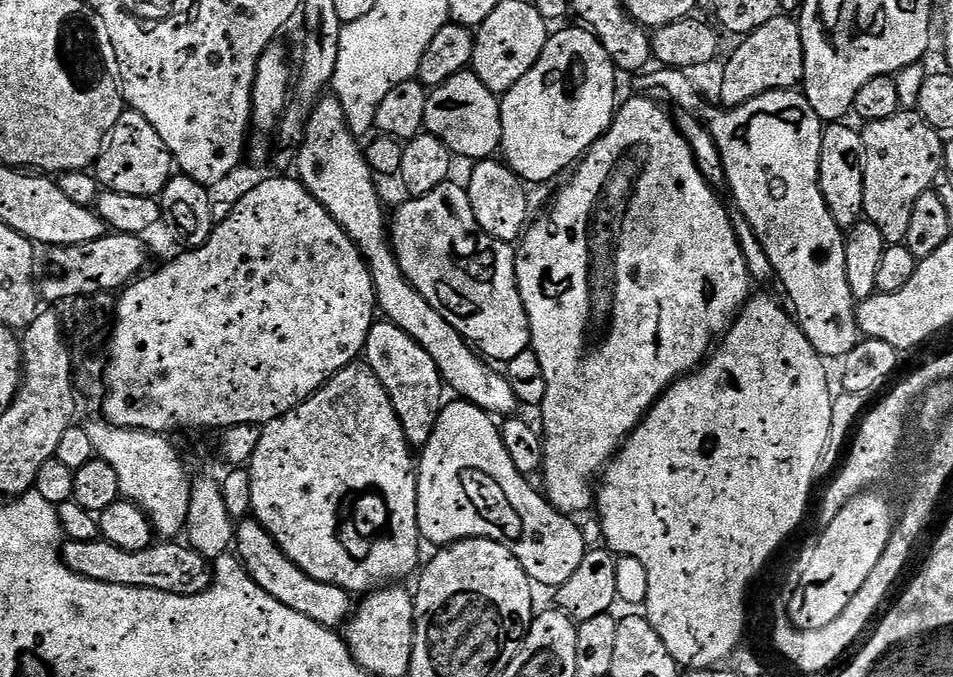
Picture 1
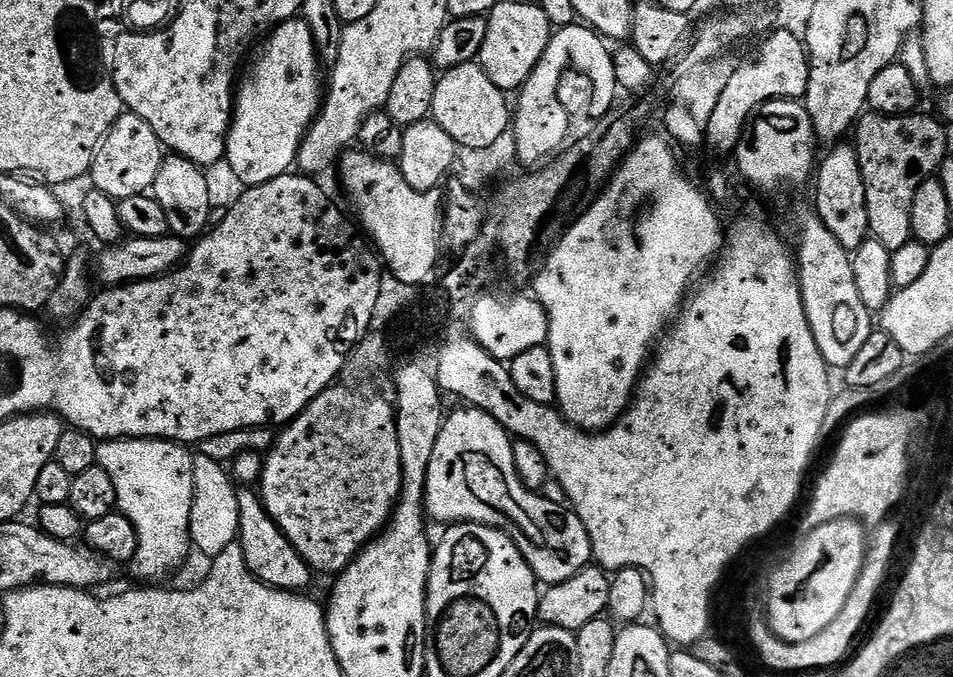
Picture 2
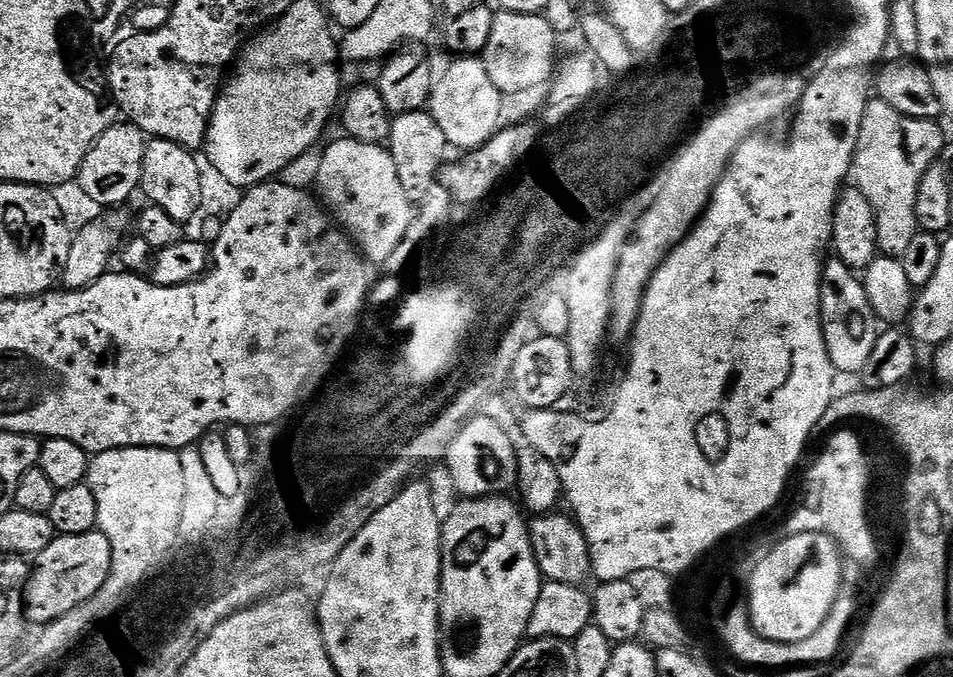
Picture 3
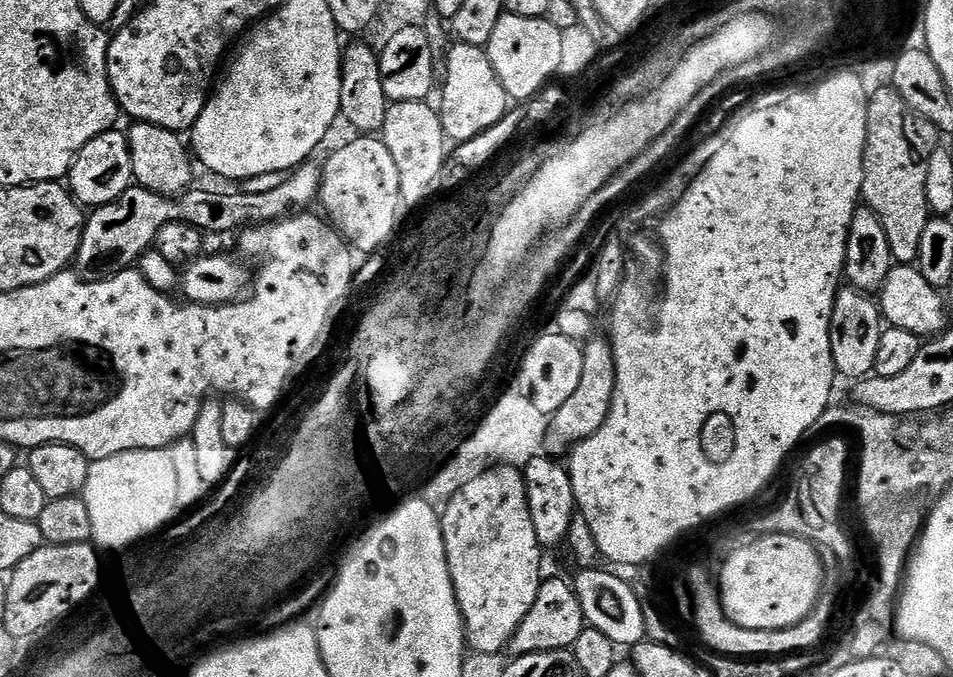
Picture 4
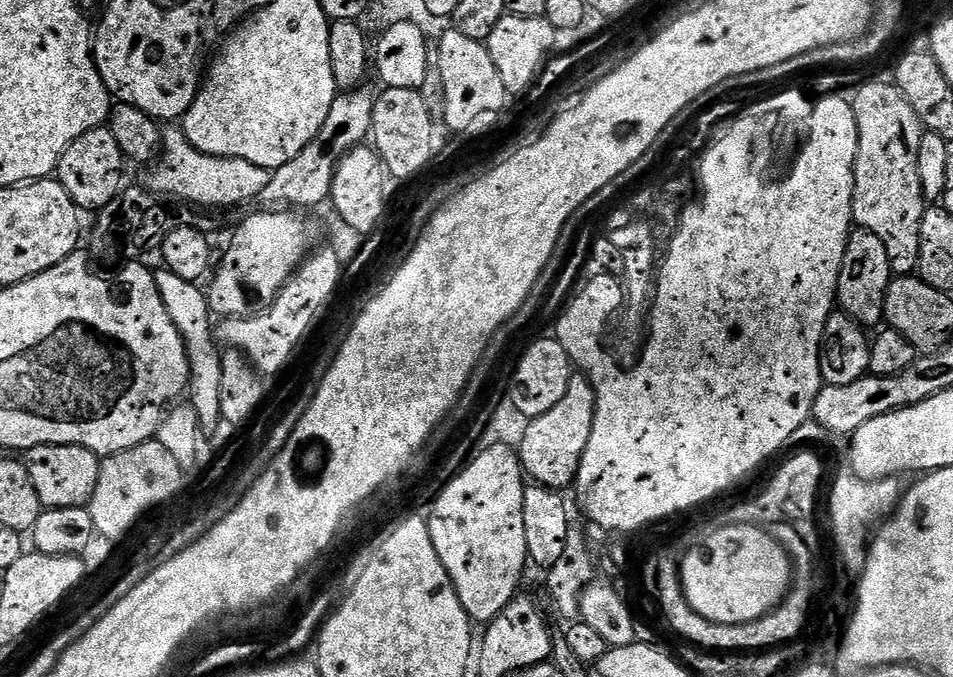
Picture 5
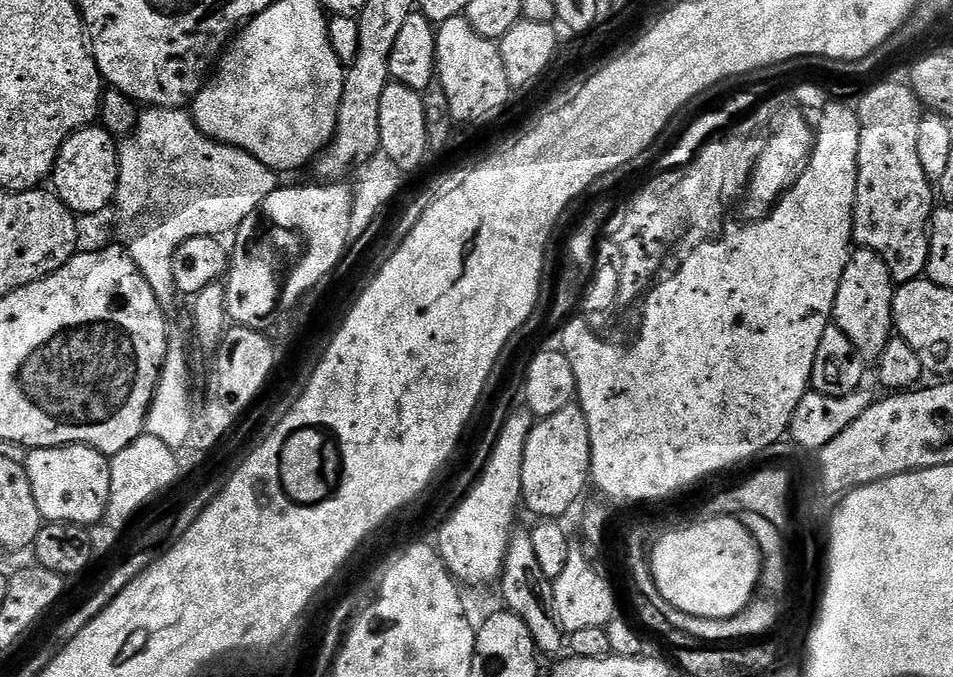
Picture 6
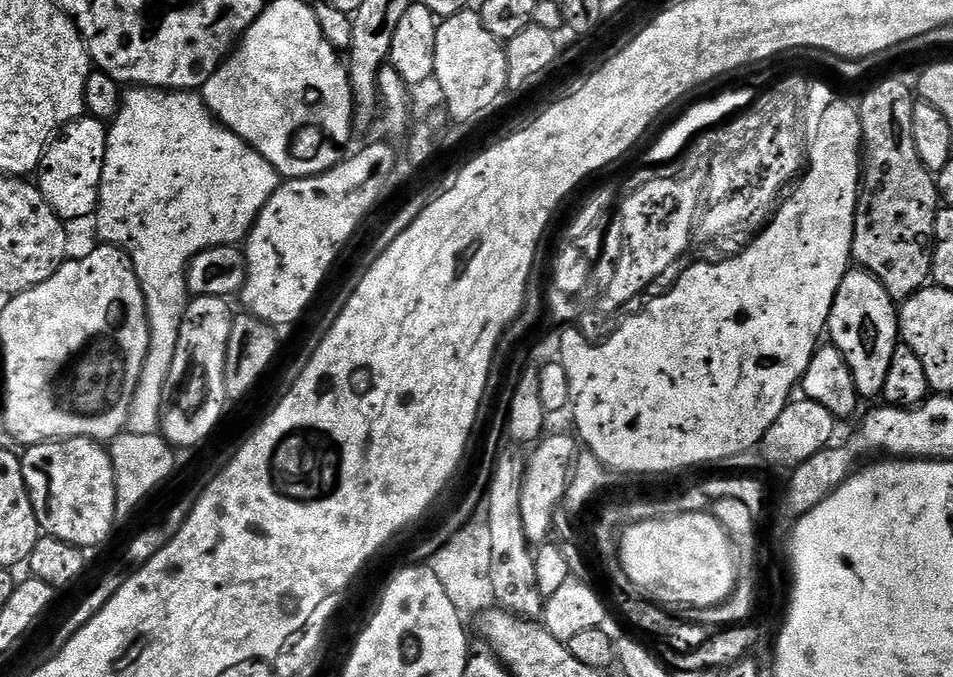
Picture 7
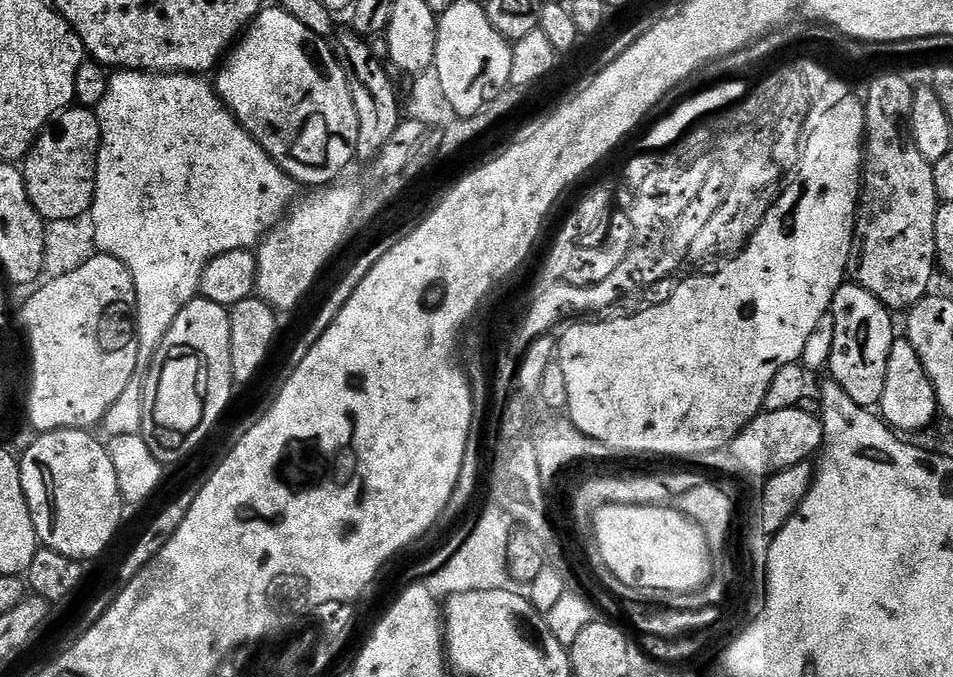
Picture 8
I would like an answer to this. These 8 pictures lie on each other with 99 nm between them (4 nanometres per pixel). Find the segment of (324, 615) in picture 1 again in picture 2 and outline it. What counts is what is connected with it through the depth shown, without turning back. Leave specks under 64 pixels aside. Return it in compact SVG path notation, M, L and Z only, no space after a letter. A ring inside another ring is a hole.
M249 487L237 489L236 497L239 502L239 530L237 541L242 546L244 565L248 571L271 588L281 588L283 592L303 593L312 584L313 569L307 562L296 554L296 548L286 538L286 534L272 522L272 517L263 506L257 493Z

